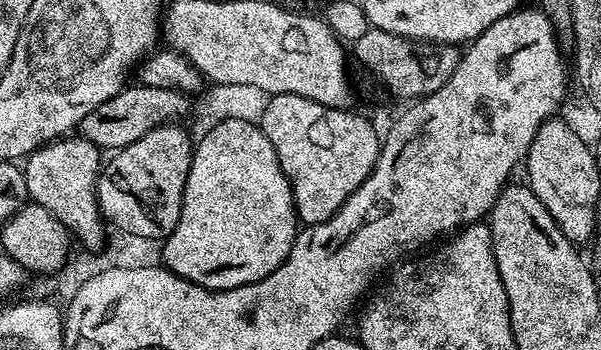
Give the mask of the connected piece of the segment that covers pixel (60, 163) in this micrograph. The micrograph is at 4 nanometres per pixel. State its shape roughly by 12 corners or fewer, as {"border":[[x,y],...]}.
{"border":[[79,135],[22,165],[29,198],[102,250],[102,150]]}

